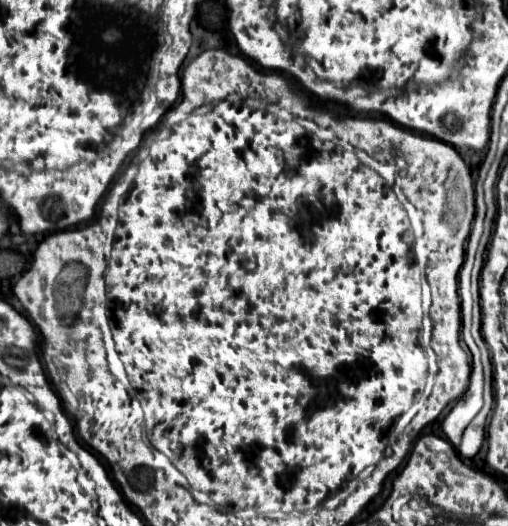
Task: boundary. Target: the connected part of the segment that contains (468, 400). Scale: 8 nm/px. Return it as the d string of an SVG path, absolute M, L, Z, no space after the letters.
M462 299L462 337L472 353L472 375L470 375L470 387L468 391L458 399L458 403L452 407L448 417L442 421L442 431L448 437L448 441L458 447L462 441L462 433L468 427L468 423L476 417L476 413L482 407L482 393L484 393L484 375L482 375L482 363L480 363L480 351L470 335L470 317L472 317L472 305L470 299Z

